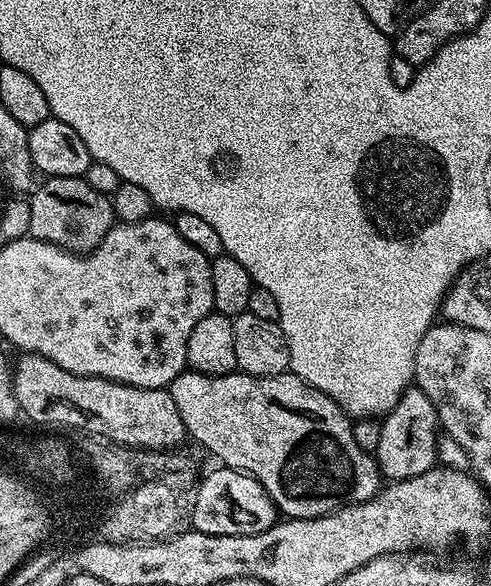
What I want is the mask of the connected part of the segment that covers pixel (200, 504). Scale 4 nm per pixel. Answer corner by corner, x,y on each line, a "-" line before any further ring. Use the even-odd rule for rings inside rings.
216,467
213,473
199,478
190,498
190,525
206,535
258,535
278,520
276,504
258,479
248,473
227,467

